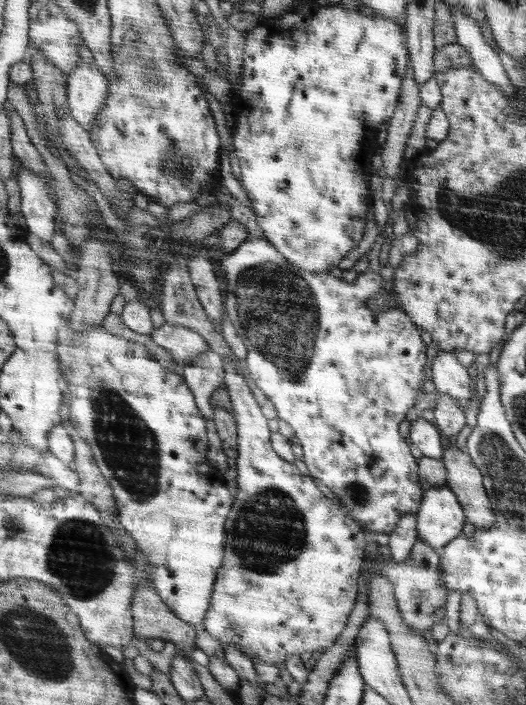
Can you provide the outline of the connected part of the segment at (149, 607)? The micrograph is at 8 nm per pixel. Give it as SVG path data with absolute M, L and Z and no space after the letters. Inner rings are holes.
M143 580L134 590L133 596L134 637L149 647L152 639L174 643L178 650L189 652L197 648L195 640L198 626L184 622L174 615L152 585Z

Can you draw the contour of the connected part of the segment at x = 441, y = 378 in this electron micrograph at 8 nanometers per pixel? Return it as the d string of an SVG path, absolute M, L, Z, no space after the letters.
M438 351L431 364L431 381L435 384L436 392L448 394L463 406L472 398L470 372L464 367L451 351Z

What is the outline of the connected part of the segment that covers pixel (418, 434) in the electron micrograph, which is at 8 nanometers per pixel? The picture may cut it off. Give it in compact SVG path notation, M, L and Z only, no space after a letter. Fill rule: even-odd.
M420 416L416 421L411 421L409 439L414 446L418 446L423 456L440 459L443 455L442 433L432 422L428 422Z

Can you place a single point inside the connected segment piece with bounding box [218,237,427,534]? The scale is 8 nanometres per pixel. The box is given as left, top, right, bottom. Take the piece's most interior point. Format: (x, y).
(343, 376)

